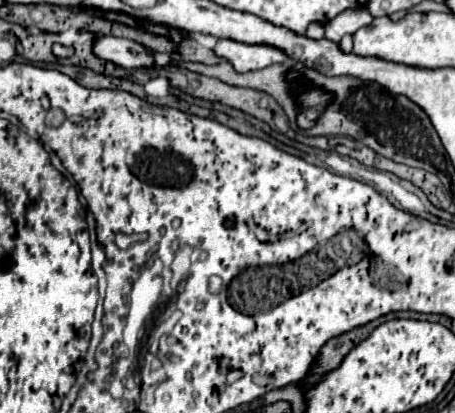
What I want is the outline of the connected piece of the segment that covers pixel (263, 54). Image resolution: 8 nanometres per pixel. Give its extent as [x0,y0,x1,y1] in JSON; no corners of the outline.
[213,39,287,73]

